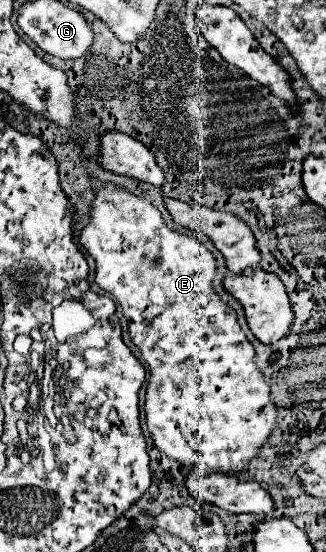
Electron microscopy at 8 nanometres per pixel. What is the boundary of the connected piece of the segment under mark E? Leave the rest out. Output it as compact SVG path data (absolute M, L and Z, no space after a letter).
M106 183L106 185L98 187L96 199L94 199L92 211L90 211L90 223L84 227L84 231L80 235L80 243L96 261L96 283L98 283L98 287L108 291L120 303L122 313L128 321L132 343L140 349L142 357L146 359L146 363L150 367L150 383L148 383L148 389L146 389L144 409L146 409L146 425L148 425L148 431L150 431L152 439L154 439L154 445L162 453L166 453L170 459L176 459L176 461L182 461L182 463L206 463L206 467L214 469L214 471L232 473L232 471L238 469L240 473L244 473L248 469L250 459L256 455L256 451L264 445L266 437L272 433L278 409L270 401L270 385L268 385L268 381L264 379L264 375L258 371L258 367L254 363L254 347L246 339L244 331L240 329L234 309L230 309L226 303L222 303L220 297L212 289L212 277L216 275L216 259L212 257L212 253L200 241L196 241L194 237L180 235L180 233L168 229L162 215L160 215L160 211L152 203L148 203L146 199L136 197L132 193L126 193L124 189L118 189L112 183Z

